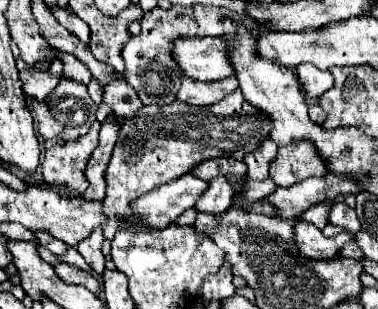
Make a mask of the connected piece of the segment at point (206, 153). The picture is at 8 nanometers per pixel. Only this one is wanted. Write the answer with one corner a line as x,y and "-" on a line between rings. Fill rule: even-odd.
241,90
211,106
189,106
179,100
165,106
143,106
135,116
123,120
125,122
121,124
113,156
105,172
107,196
103,200
103,208
109,216
109,224
103,224
102,230
104,238
109,241
113,240
125,220
133,216
133,212
129,212
129,204
137,196
143,196
165,182
177,180
209,158
243,158
257,150
271,134
269,116
249,104

